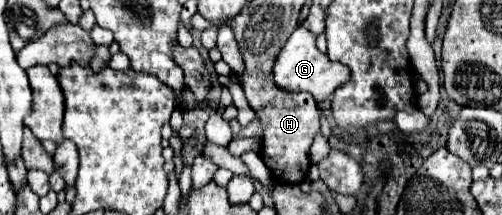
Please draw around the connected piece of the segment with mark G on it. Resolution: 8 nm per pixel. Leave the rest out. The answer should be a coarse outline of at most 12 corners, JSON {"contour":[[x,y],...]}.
{"contour":[[299,25],[273,73],[287,91],[327,99],[349,81],[347,65],[329,61]]}

